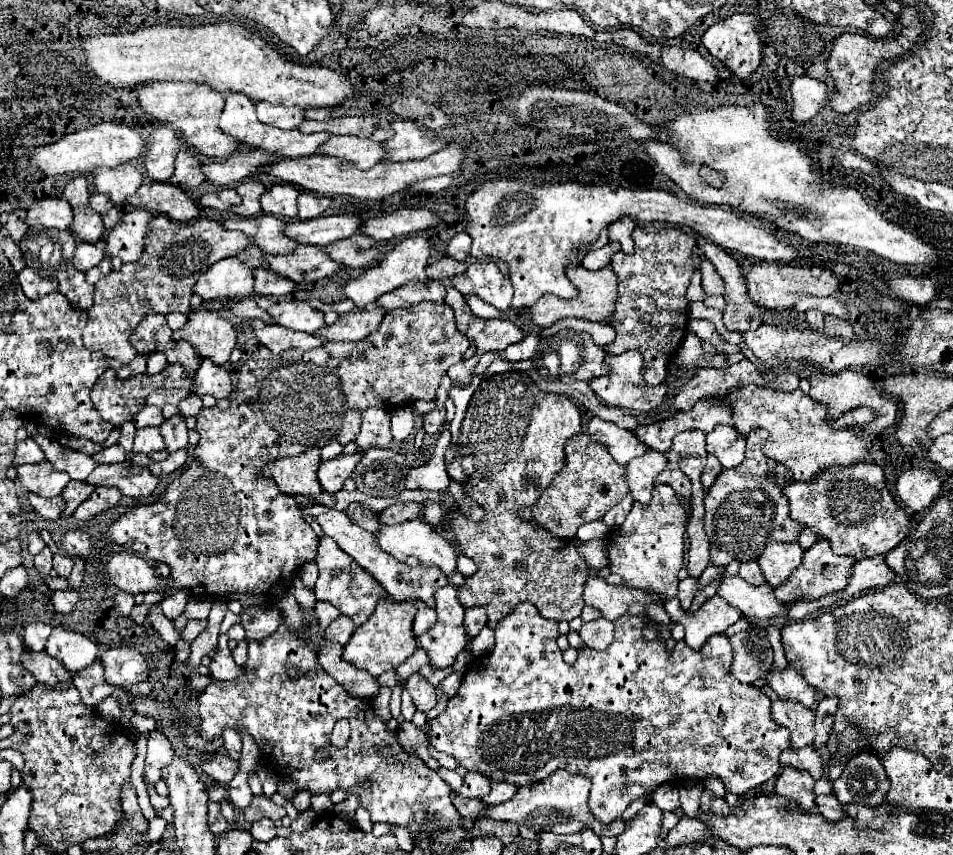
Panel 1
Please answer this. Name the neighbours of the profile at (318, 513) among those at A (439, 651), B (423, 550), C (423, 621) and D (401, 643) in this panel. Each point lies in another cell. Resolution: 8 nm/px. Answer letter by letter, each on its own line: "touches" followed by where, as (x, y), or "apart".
A: touches (435, 592)
B: touches (386, 552)
C: touches (424, 602)
D: touches (400, 599)

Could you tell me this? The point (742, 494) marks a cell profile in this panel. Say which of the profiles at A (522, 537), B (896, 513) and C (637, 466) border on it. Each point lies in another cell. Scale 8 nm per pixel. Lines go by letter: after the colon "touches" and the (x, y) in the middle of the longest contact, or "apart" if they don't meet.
A: apart
B: touches (789, 510)
C: apart

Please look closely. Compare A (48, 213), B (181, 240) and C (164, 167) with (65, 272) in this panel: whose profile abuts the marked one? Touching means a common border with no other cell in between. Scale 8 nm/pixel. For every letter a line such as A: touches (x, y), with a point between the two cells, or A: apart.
A: touches (49, 227)
B: touches (92, 298)
C: apart

